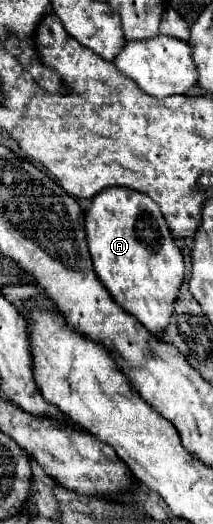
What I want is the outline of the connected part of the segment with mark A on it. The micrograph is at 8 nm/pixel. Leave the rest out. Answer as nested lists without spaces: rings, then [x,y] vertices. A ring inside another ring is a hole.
[[[111,186],[93,196],[91,206],[85,210],[85,234],[89,254],[95,266],[95,272],[103,286],[109,290],[111,298],[129,314],[133,314],[149,332],[161,334],[169,324],[173,314],[173,300],[177,298],[181,280],[183,280],[183,254],[177,242],[171,236],[171,230],[159,210],[159,206],[147,196],[131,188]]]

